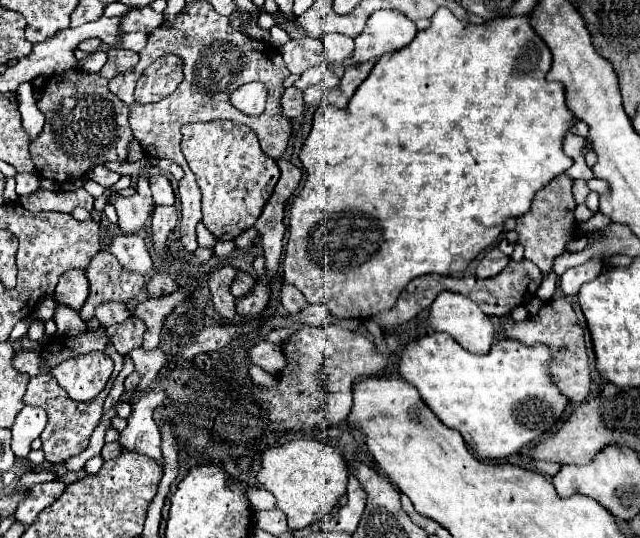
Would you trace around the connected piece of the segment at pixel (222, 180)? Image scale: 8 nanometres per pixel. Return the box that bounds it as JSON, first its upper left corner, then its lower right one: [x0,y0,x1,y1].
[181,123,279,241]

